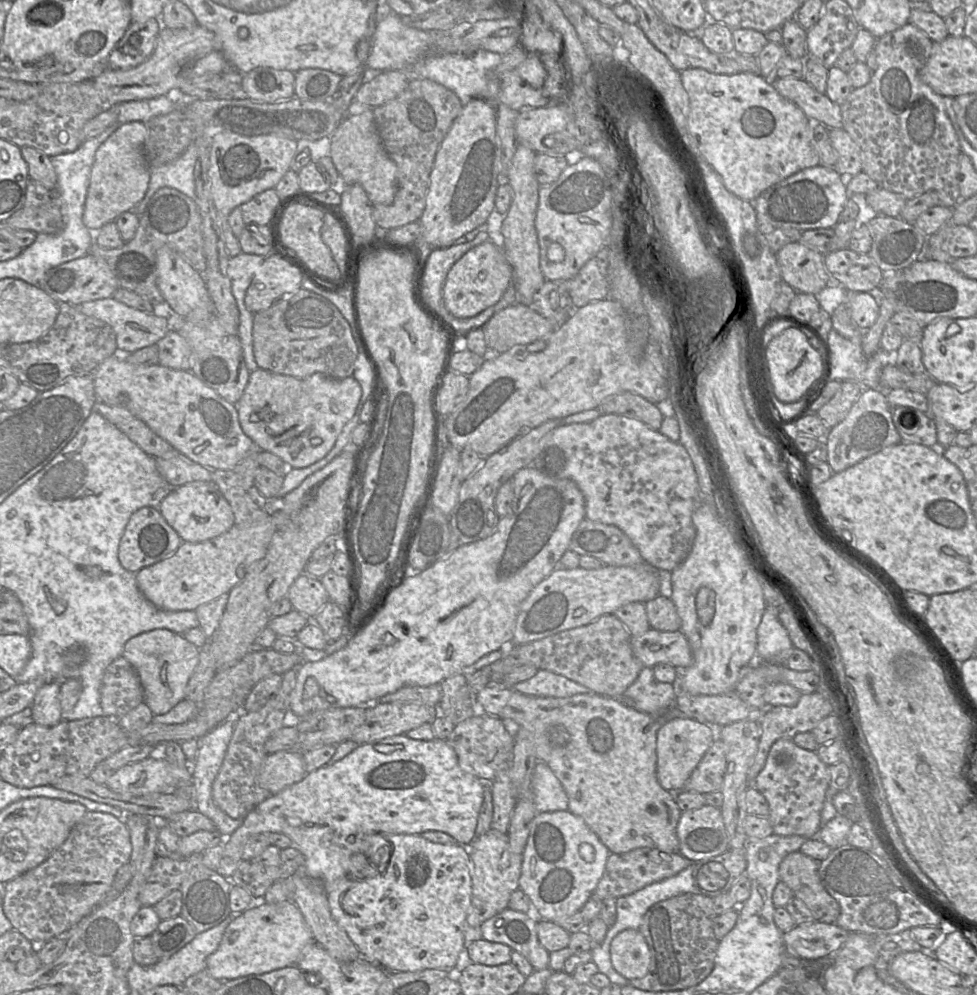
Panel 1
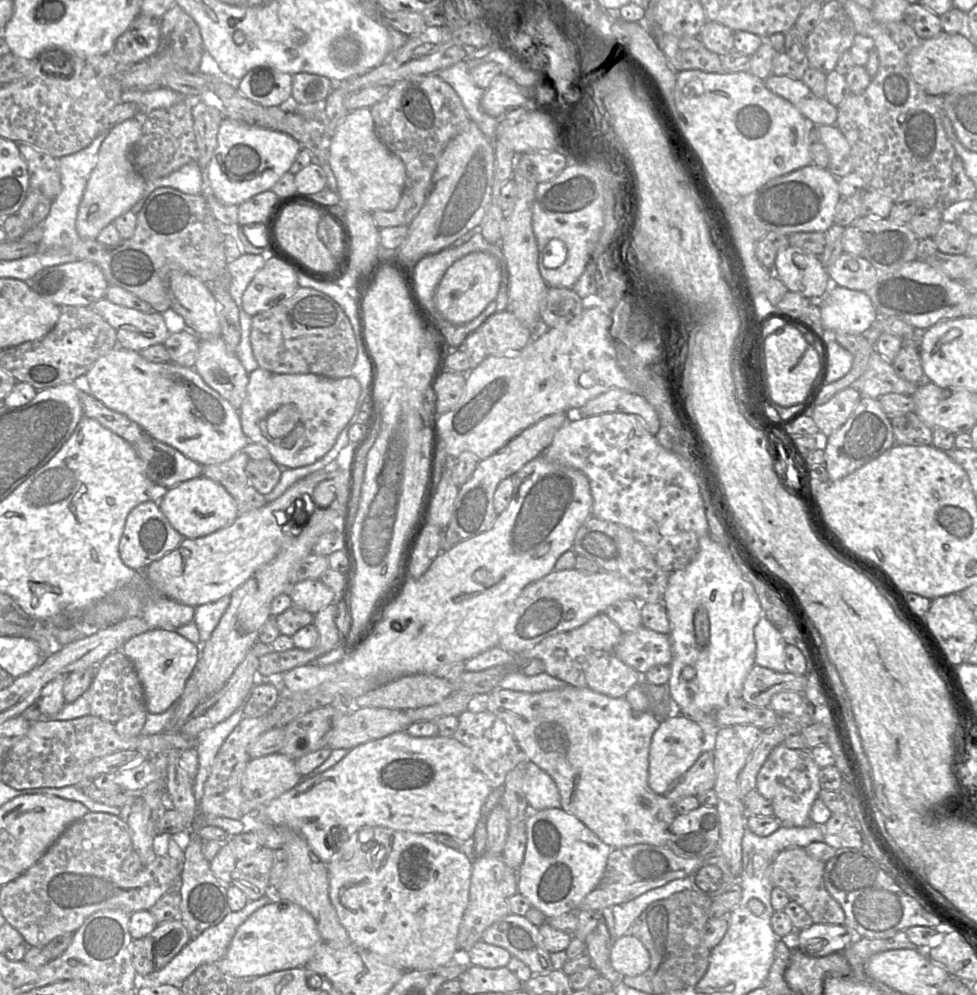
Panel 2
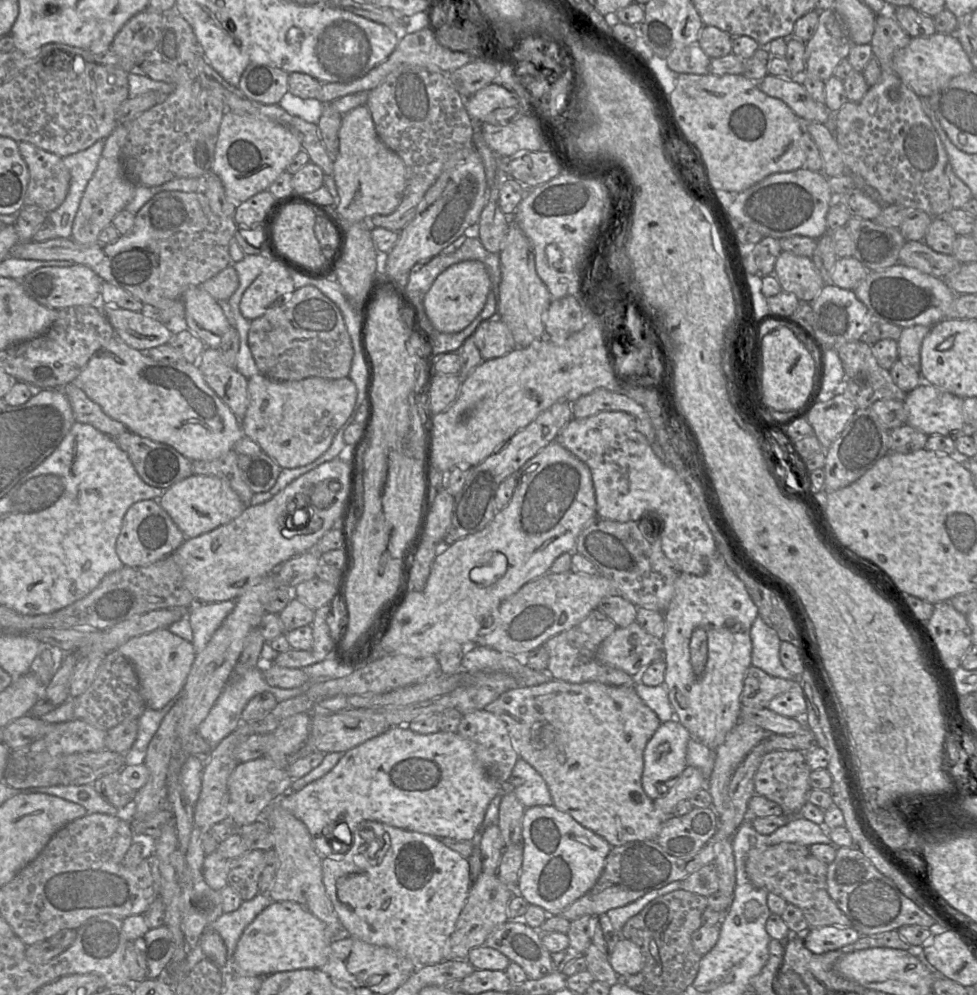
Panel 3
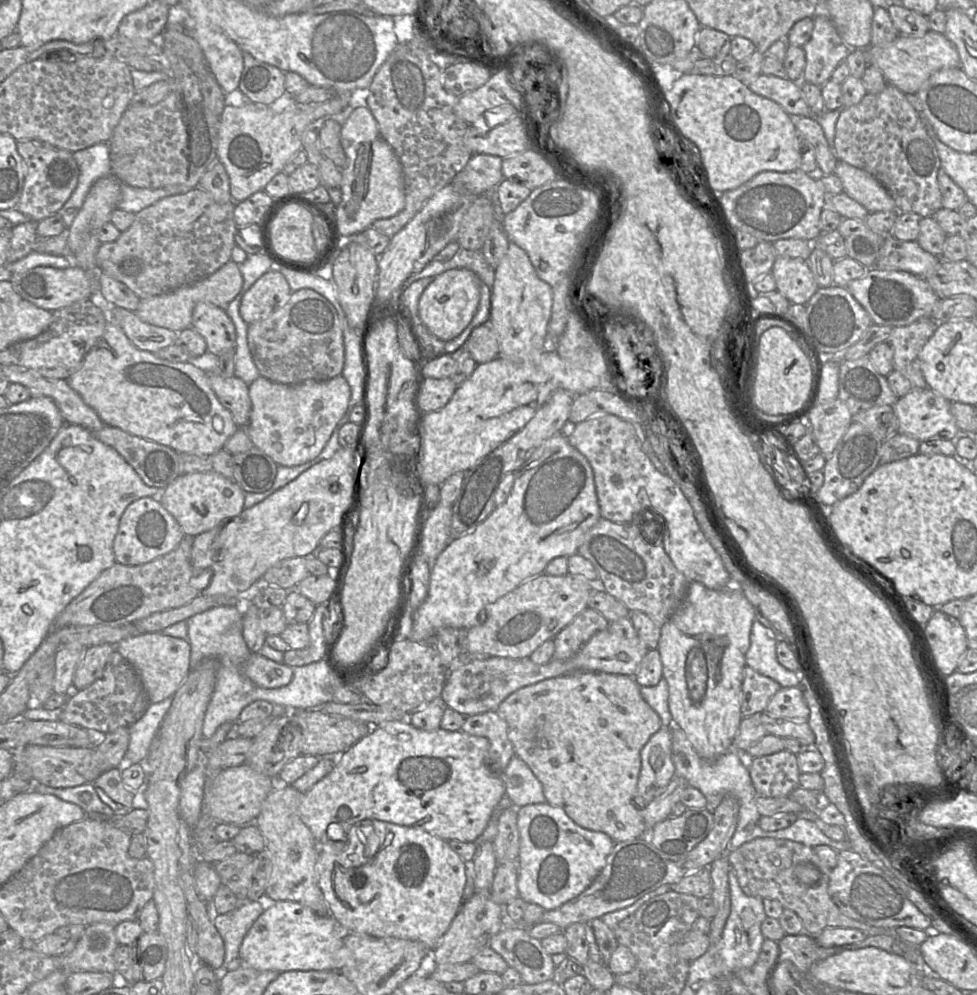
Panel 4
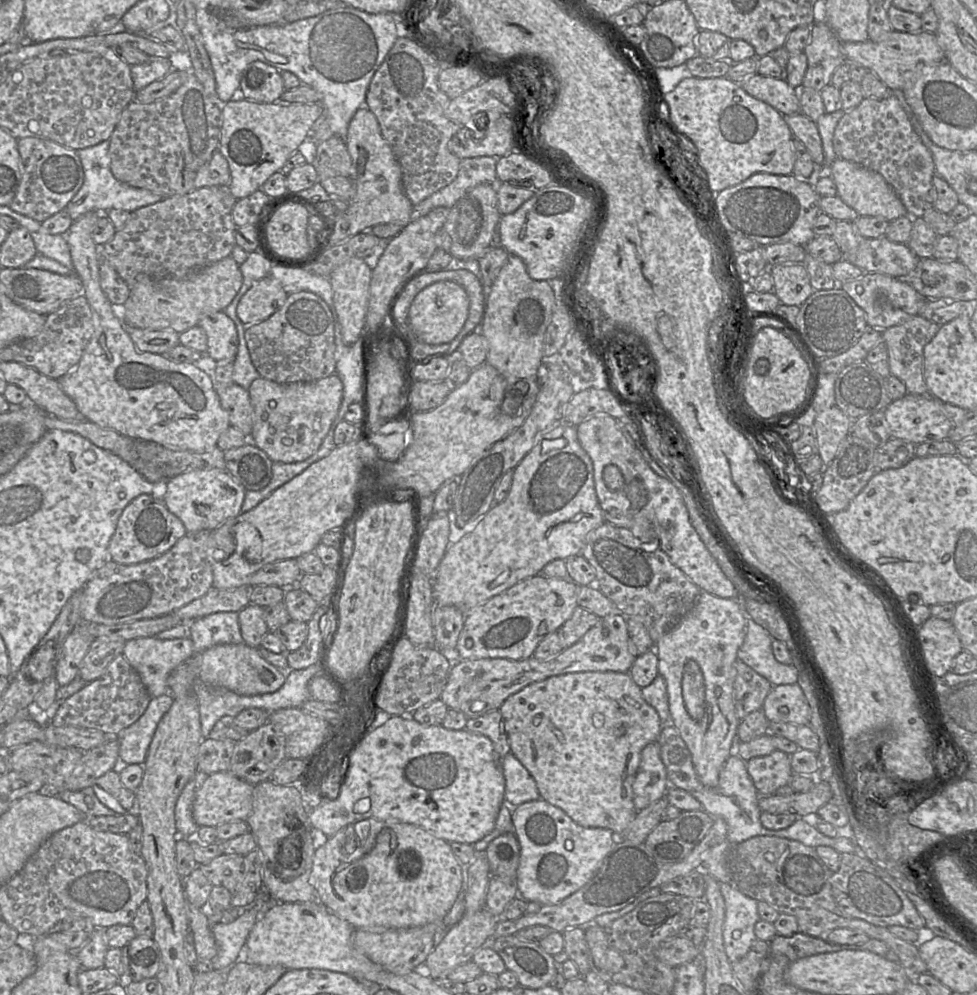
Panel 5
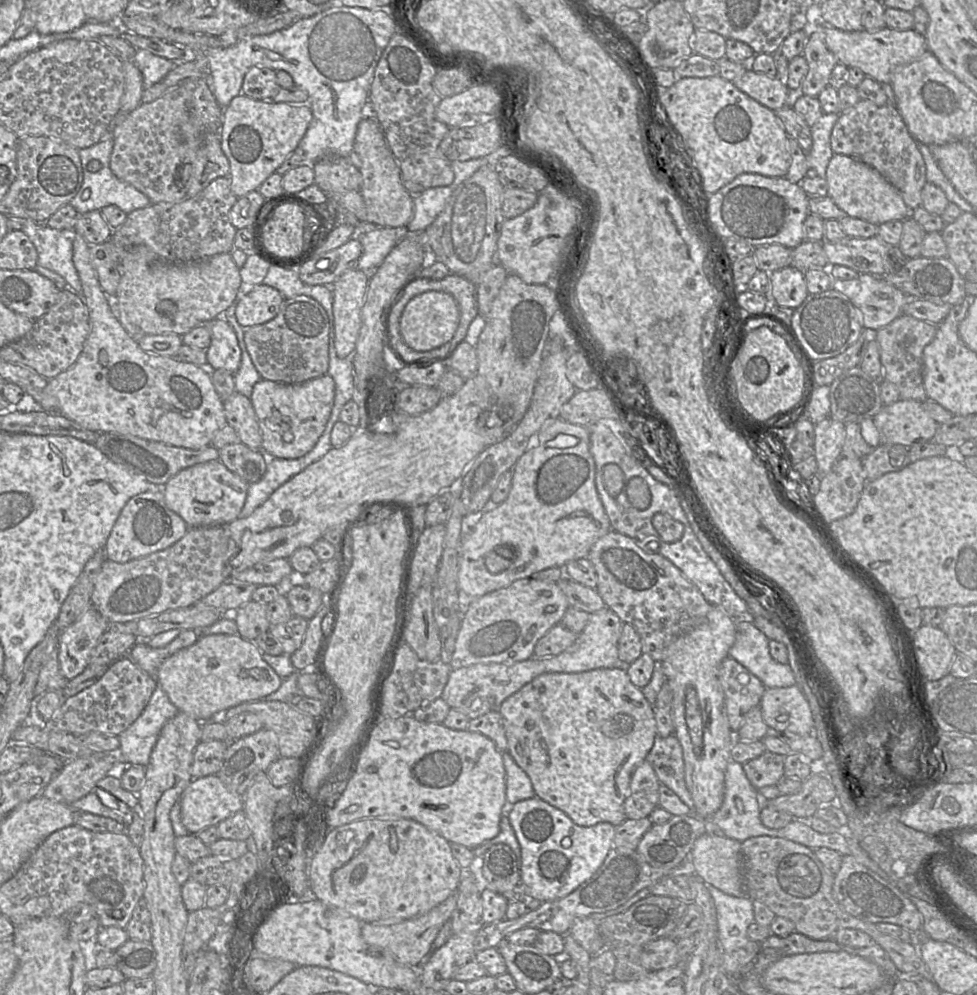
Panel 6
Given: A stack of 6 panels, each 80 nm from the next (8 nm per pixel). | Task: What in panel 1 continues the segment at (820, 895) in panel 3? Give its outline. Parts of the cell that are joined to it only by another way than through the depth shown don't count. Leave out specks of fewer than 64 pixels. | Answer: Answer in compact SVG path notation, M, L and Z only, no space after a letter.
M799 851L788 854L779 865L779 878L812 912L815 921L835 923L840 915L838 902L825 890L819 877L821 861Z

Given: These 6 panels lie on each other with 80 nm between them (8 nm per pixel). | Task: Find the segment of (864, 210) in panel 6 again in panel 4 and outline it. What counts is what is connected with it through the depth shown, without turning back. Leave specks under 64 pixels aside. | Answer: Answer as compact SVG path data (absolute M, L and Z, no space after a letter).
M838 161L834 174L843 185L843 192L864 206L869 213L897 210L896 203L885 187L870 173Z

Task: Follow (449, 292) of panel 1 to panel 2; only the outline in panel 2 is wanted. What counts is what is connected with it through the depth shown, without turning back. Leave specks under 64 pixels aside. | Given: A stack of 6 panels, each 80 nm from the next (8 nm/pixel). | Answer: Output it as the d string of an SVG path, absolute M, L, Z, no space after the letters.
M472 252L454 262L445 272L435 292L435 306L449 323L464 325L477 318L496 300L501 284L499 260L486 252Z

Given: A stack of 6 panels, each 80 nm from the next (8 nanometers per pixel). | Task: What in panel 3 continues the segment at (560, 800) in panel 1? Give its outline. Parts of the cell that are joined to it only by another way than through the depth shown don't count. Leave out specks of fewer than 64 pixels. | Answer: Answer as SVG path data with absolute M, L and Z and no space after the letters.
M521 758L517 760L512 771L512 777L517 777L524 781L524 784L512 788L512 791L525 808L553 804L545 780L525 760Z

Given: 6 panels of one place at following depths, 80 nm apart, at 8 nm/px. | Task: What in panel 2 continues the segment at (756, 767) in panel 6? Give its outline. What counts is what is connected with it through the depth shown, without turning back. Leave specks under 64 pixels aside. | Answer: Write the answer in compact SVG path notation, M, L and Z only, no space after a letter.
M776 746L768 755L756 777L755 789L772 803L774 815L783 827L805 827L811 824L810 811L822 790L819 780L820 767L809 750Z

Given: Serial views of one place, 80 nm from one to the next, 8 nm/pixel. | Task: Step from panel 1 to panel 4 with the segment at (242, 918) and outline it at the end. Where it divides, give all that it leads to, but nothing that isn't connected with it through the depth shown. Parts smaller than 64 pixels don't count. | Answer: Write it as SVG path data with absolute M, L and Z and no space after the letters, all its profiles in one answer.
M268 901L264 912L245 935L239 959L258 971L340 971L348 959L343 946L342 929L329 915L318 915L312 909L293 901Z

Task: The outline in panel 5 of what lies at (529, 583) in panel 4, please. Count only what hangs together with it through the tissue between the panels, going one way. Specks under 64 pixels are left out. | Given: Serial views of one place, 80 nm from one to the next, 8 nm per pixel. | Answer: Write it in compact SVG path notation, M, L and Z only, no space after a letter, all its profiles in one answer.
M538 574L465 612L463 629L456 645L460 659L523 660L532 657L537 645L571 618L578 607L578 586L568 578Z

